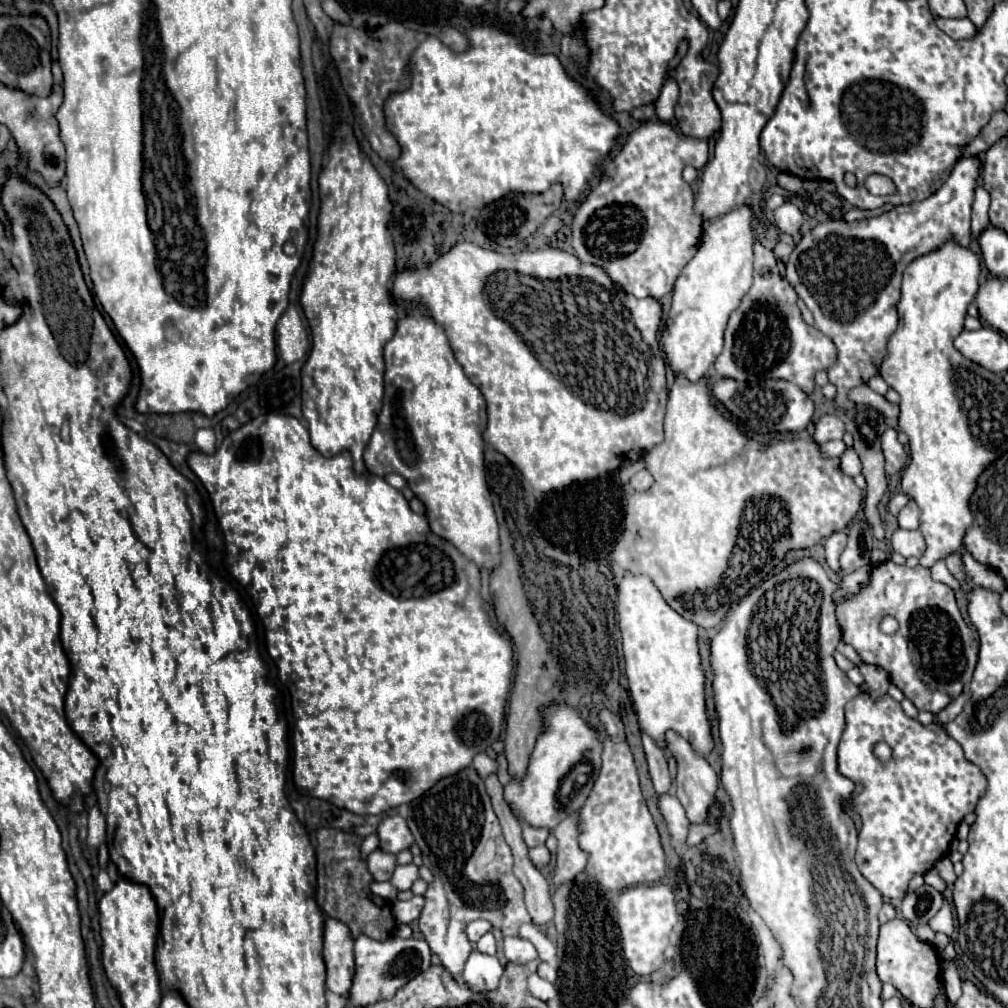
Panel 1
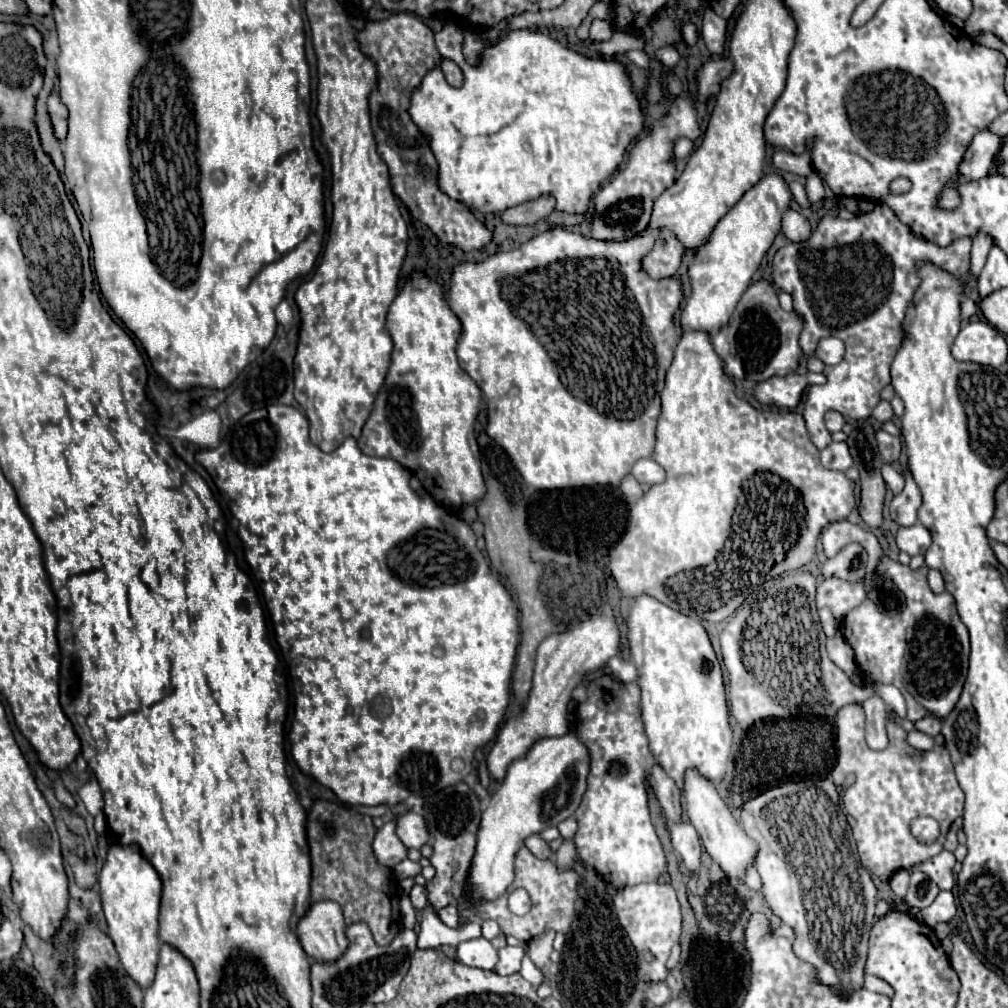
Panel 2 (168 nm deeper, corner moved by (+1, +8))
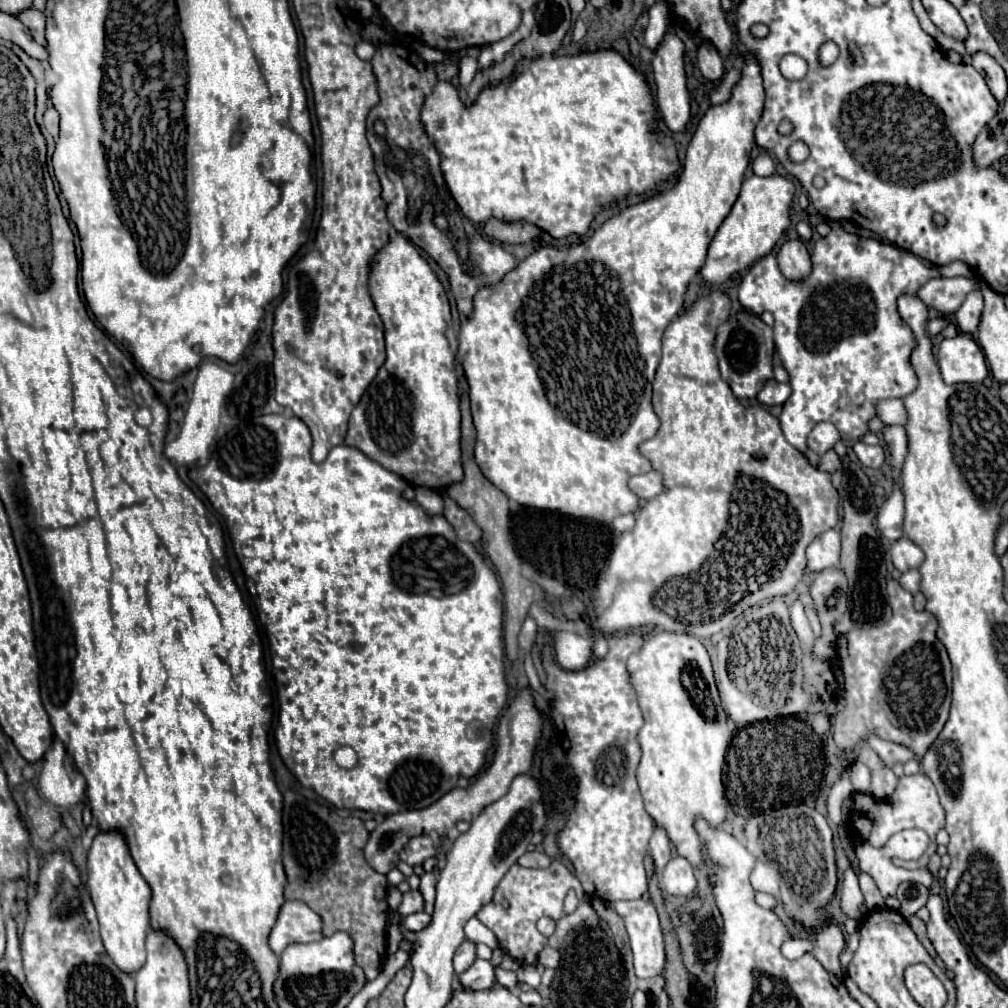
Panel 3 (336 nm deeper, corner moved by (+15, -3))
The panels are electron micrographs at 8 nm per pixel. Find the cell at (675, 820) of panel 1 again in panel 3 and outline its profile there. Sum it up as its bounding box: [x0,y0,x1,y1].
[661,855,697,897]

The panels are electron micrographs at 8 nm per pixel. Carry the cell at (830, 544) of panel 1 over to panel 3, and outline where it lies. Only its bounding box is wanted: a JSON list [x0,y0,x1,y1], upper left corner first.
[807,531,839,571]

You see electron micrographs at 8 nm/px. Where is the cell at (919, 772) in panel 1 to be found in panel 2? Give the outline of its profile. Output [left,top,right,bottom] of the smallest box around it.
[833,704,965,882]

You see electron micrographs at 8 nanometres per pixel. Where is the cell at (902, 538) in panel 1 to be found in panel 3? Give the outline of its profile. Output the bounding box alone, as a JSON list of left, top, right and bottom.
[891,537,925,573]

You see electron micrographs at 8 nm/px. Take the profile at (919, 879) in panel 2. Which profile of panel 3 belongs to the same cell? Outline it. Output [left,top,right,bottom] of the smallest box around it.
[897,883,929,917]

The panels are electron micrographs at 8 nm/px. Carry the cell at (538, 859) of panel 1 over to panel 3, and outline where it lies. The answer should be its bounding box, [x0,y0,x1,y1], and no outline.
[519,851,553,867]

